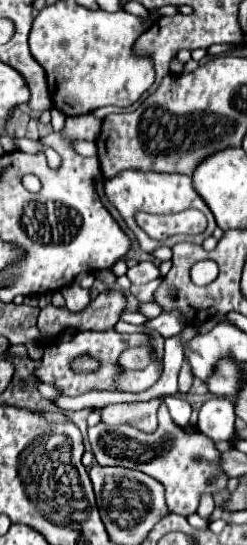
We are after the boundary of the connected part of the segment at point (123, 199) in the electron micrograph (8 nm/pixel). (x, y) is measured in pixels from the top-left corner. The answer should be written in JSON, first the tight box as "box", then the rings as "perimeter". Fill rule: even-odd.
{"box":[105,170,217,252],"perimeter":[[[125,170],[121,172],[119,176],[111,178],[105,182],[105,194],[109,196],[109,200],[115,204],[115,208],[121,212],[121,216],[125,218],[127,226],[135,232],[141,248],[145,252],[153,252],[161,246],[173,246],[177,242],[193,242],[193,244],[203,244],[205,238],[209,238],[213,234],[213,230],[217,228],[217,222],[215,222],[215,216],[213,212],[209,210],[209,206],[205,204],[205,200],[197,194],[195,186],[193,186],[193,180],[191,176],[181,176],[181,174],[155,174],[155,172],[139,172],[139,170]],[[187,208],[197,208],[201,210],[209,224],[207,224],[207,230],[199,236],[187,236],[187,238],[171,238],[171,240],[165,240],[165,242],[157,242],[153,238],[149,238],[137,224],[135,224],[135,214],[137,212],[147,212],[147,214],[173,214],[173,212],[181,212],[181,210],[187,210]]]}

